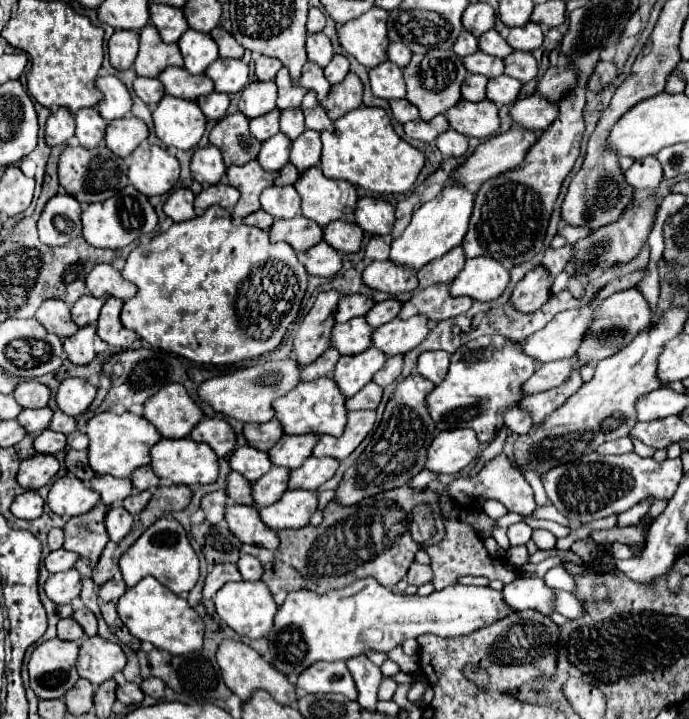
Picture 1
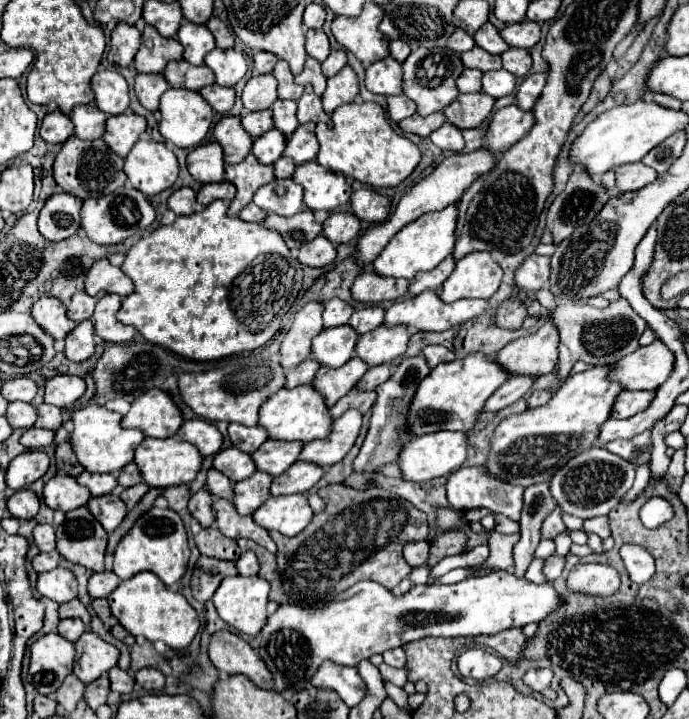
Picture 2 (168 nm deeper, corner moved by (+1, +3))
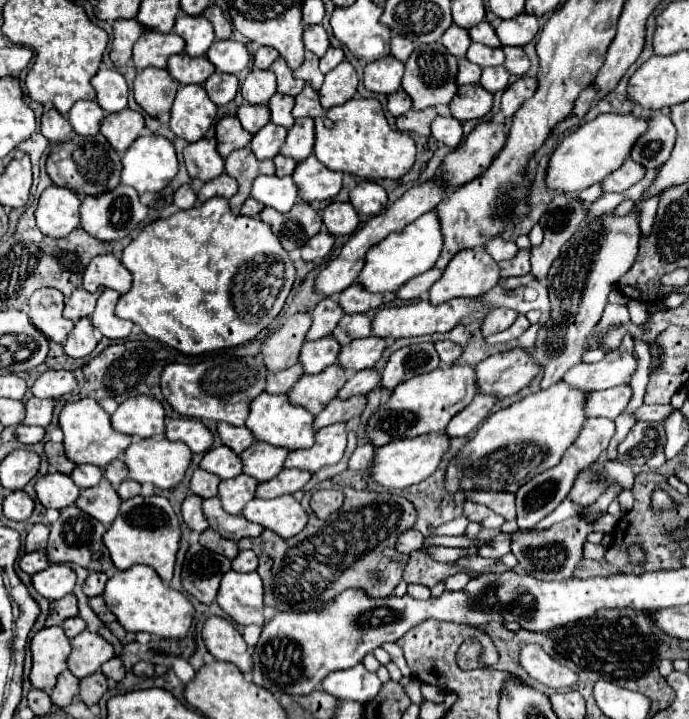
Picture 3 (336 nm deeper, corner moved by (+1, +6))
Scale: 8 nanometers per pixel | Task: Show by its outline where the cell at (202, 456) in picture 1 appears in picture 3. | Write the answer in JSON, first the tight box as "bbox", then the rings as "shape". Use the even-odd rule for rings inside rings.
{"bbox":[123,438,191,488],"shape":[[[145,438],[145,440],[135,440],[131,442],[131,446],[125,450],[125,458],[123,458],[125,466],[129,468],[129,478],[133,478],[135,482],[143,484],[143,482],[151,482],[157,488],[173,488],[181,482],[181,478],[185,476],[189,464],[191,464],[191,450],[181,444],[181,442],[169,442],[167,438]]]}

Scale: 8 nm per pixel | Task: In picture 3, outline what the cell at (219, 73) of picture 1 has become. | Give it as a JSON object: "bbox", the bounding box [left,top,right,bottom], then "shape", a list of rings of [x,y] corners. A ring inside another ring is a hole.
{"bbox":[207,40,251,74],"shape":[[[215,40],[207,52],[207,58],[215,64],[217,70],[227,72],[227,74],[239,74],[247,66],[251,56],[249,56],[245,44],[241,44],[241,42]]]}

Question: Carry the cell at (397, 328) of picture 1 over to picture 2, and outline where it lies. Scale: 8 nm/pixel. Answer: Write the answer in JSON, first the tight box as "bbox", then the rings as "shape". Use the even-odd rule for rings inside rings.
{"bbox":[355,325,411,367],"shape":[[[381,325],[361,335],[355,351],[357,351],[357,357],[361,357],[371,367],[391,363],[393,359],[405,353],[409,337],[411,337],[411,331],[407,325],[397,325],[397,327]]]}

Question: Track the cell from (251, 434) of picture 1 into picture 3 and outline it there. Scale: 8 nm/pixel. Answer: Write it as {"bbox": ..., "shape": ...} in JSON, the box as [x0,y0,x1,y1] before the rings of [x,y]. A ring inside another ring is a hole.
{"bbox":[217,422,253,454],"shape":[[[221,422],[221,424],[217,424],[217,434],[219,434],[221,442],[237,454],[241,454],[245,448],[249,448],[253,444],[253,434],[249,434],[249,430],[245,426],[235,428],[235,426]]]}

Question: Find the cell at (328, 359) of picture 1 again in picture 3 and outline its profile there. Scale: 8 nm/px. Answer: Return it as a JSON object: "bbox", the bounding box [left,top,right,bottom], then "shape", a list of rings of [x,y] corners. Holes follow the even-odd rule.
{"bbox":[265,364,303,394],"shape":[[[295,364],[295,366],[291,366],[291,368],[287,368],[287,370],[269,374],[269,376],[267,376],[265,392],[267,392],[267,394],[285,394],[285,392],[293,386],[293,382],[299,380],[301,374],[303,374],[301,364]]]}

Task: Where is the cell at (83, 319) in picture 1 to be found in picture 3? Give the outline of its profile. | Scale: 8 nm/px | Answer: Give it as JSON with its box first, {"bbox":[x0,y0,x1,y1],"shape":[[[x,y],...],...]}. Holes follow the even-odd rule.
{"bbox":[63,288,104,322],"shape":[[[77,288],[71,298],[67,300],[65,304],[65,310],[63,310],[63,316],[65,318],[71,318],[73,322],[85,318],[85,316],[91,316],[93,310],[95,310],[95,302],[97,298],[103,293],[104,288],[99,288],[97,292],[91,293],[83,288]]]}

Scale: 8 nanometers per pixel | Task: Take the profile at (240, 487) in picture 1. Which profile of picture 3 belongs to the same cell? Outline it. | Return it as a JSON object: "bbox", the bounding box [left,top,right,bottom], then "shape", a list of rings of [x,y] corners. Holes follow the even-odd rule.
{"bbox":[189,470,219,498],"shape":[[[195,470],[191,476],[191,484],[189,490],[201,498],[211,498],[217,496],[217,486],[219,486],[219,478],[215,474],[209,474],[205,470]]]}

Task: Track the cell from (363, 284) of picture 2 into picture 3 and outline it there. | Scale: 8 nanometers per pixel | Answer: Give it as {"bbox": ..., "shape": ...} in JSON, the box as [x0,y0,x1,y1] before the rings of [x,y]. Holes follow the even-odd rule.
{"bbox":[337,284,395,314],"shape":[[[357,284],[349,286],[337,296],[337,304],[341,306],[343,314],[365,314],[391,300],[395,300],[395,294],[369,294],[367,290],[361,290],[361,286]]]}

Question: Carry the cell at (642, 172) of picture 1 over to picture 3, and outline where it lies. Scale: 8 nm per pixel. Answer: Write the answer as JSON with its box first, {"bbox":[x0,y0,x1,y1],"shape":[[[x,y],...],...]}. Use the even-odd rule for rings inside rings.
{"bbox":[601,158,645,192],"shape":[[[627,158],[619,166],[619,170],[609,174],[609,178],[605,178],[605,182],[601,182],[601,188],[603,188],[603,192],[625,192],[633,184],[637,184],[643,176],[645,176],[645,168],[637,166],[637,162]]]}

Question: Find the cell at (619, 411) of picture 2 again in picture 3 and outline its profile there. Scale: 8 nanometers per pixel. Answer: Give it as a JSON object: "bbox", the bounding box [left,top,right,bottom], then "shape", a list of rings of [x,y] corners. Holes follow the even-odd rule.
{"bbox":[585,386,631,420],"shape":[[[615,386],[599,392],[589,392],[585,398],[587,418],[609,418],[615,420],[631,400],[631,386]]]}

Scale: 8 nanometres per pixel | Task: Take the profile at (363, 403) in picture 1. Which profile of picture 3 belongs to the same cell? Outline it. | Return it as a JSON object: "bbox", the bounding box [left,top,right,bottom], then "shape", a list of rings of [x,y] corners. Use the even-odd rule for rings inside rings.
{"bbox":[313,396,365,430],"shape":[[[357,396],[357,398],[349,398],[349,400],[339,400],[333,398],[313,420],[313,430],[319,430],[323,426],[329,424],[337,424],[337,422],[349,422],[353,416],[359,416],[365,408],[365,396]]]}

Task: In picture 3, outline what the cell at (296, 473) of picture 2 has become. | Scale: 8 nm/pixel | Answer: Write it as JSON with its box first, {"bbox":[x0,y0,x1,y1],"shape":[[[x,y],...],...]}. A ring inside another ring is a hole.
{"bbox":[257,468,311,498],"shape":[[[283,468],[277,478],[271,478],[269,482],[261,482],[257,486],[257,498],[277,498],[283,494],[293,494],[297,490],[303,490],[303,486],[309,482],[311,474],[297,468]]]}

